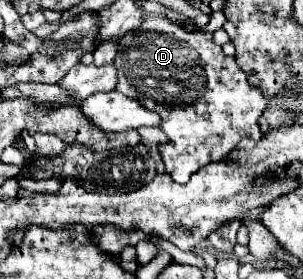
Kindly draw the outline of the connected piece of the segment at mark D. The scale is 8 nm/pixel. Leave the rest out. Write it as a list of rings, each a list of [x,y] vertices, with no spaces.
[[[147,16],[137,30],[129,30],[129,34],[119,40],[113,66],[119,78],[115,90],[137,98],[141,106],[159,114],[161,130],[169,138],[169,142],[161,144],[159,152],[163,156],[167,174],[179,184],[185,184],[193,172],[201,170],[209,162],[225,160],[225,156],[237,148],[241,138],[259,138],[257,120],[261,110],[265,110],[267,100],[261,90],[249,86],[247,74],[235,64],[235,58],[223,54],[221,46],[213,42],[211,32],[187,32],[183,26],[171,22],[165,16]]]

